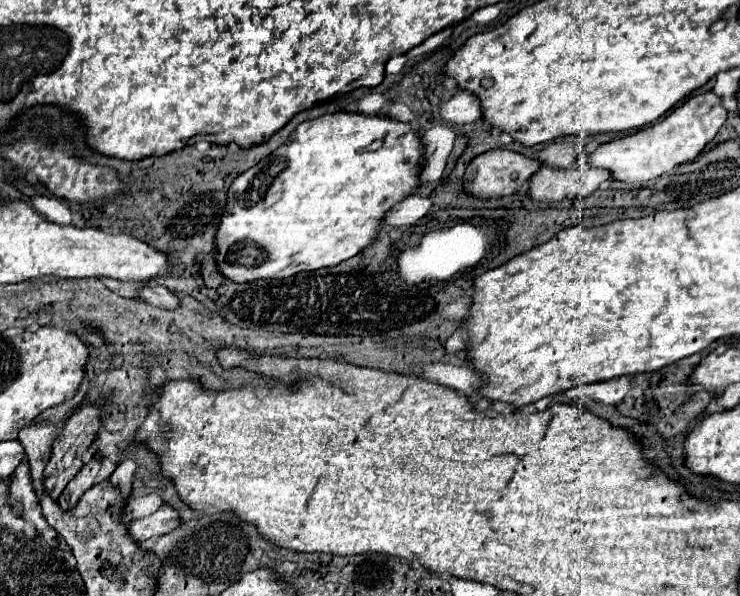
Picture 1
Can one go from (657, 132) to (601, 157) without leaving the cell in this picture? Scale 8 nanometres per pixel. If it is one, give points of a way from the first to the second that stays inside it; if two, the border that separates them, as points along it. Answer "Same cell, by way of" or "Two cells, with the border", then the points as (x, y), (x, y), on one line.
Same cell, by way of (653, 148)

